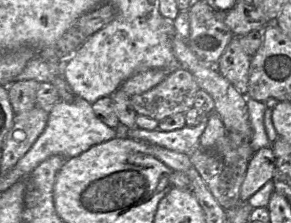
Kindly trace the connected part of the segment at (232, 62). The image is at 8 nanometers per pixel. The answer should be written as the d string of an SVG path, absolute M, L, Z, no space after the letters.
M233 36L217 63L217 71L243 96L248 96L250 60L239 37Z

